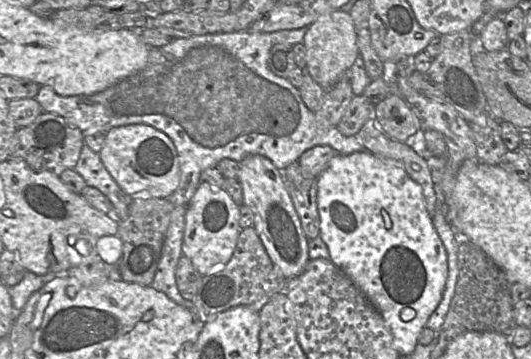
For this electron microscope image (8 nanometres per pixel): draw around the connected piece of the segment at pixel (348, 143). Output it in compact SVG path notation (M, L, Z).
M308 26L270 33L218 33L173 39L160 48L150 48L148 63L142 70L122 79L108 89L94 95L60 96L49 86L40 86L34 98L47 113L60 115L78 128L84 137L94 132L107 133L120 126L144 124L166 134L173 142L180 168L180 182L169 197L173 204L171 221L164 239L161 257L151 287L163 292L175 303L191 307L180 294L175 278L176 267L182 257L185 214L200 182L201 173L225 158L241 162L249 155L268 158L277 169L284 170L308 149L327 145L339 154L349 155L364 151L360 140L344 136L337 127L326 128L317 123L314 112L303 102L299 90L286 78L276 76L268 66L271 48L276 44L303 43Z

